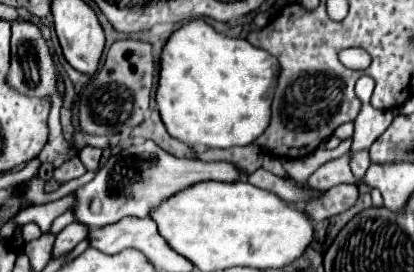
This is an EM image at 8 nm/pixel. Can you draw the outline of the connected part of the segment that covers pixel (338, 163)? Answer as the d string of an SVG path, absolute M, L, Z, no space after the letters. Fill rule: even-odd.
M344 155L340 159L332 159L332 161L324 163L320 169L316 169L310 175L310 179L306 183L316 189L330 189L340 183L358 183L350 171L350 157L352 155Z

